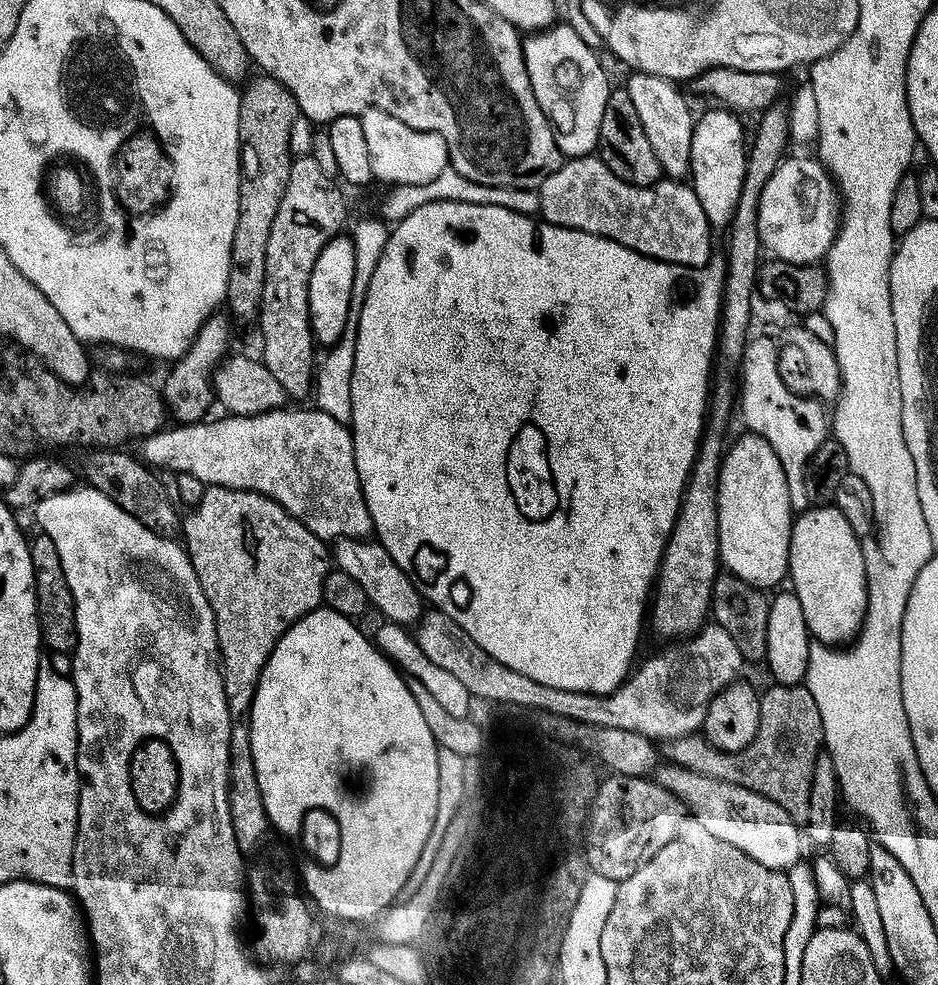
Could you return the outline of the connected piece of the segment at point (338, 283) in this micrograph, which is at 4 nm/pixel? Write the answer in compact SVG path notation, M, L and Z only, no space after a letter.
M341 234L334 237L318 254L314 270L310 270L308 283L308 317L312 327L312 338L317 345L330 346L346 330L350 322L350 294L354 290L354 258L356 247L351 235Z

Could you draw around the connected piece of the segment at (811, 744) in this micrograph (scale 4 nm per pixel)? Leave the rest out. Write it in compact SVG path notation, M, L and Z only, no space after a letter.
M776 684L760 697L760 725L756 736L741 752L720 752L703 735L680 736L667 741L667 759L698 775L722 779L748 787L766 798L773 799L793 818L808 815L808 799L814 774L814 762L821 755L824 727L818 714L818 702L803 684Z

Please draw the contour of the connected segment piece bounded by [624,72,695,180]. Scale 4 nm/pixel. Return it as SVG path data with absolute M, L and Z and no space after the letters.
M631 73L625 83L634 110L638 112L642 128L649 139L650 147L658 157L661 171L669 179L682 180L689 175L690 144L695 124L685 98L678 92L679 87L669 80L645 73Z

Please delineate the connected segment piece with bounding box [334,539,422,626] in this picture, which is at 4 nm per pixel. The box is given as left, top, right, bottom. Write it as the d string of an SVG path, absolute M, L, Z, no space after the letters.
M337 540L334 544L334 564L339 571L350 574L350 578L354 578L362 590L366 590L369 605L373 609L377 608L384 615L385 621L405 626L415 625L419 621L422 615L420 590L380 543Z

